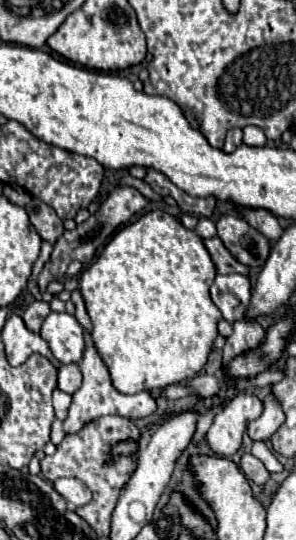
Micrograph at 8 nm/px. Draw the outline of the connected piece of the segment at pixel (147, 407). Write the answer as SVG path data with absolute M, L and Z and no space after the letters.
M87 341L87 347L85 347L85 353L83 353L79 367L81 367L83 385L73 395L73 403L71 403L69 415L63 421L63 427L65 427L67 435L77 433L83 425L87 425L89 421L93 421L97 417L103 417L103 415L121 415L121 417L127 417L127 419L135 421L139 417L149 417L149 415L153 415L157 411L155 399L147 391L141 391L141 393L135 393L135 395L123 395L113 387L108 368L101 361L101 357L99 357L99 353L97 353L97 349L95 349L95 345L91 341Z

